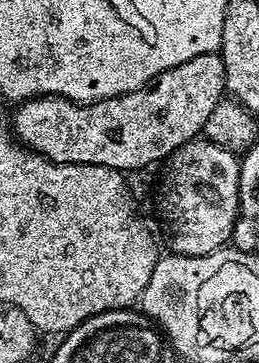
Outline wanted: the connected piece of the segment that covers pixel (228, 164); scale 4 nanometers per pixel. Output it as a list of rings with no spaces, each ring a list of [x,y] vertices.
[[[204,137],[187,141],[182,147],[171,154],[164,163],[164,173],[162,175],[162,183],[160,185],[160,211],[164,214],[164,223],[166,225],[166,233],[168,235],[169,249],[175,256],[180,257],[197,257],[198,255],[212,254],[214,250],[223,248],[232,237],[234,223],[237,221],[237,215],[240,213],[240,204],[238,203],[238,179],[240,178],[240,160],[239,156],[230,149],[214,144],[212,141]]]

